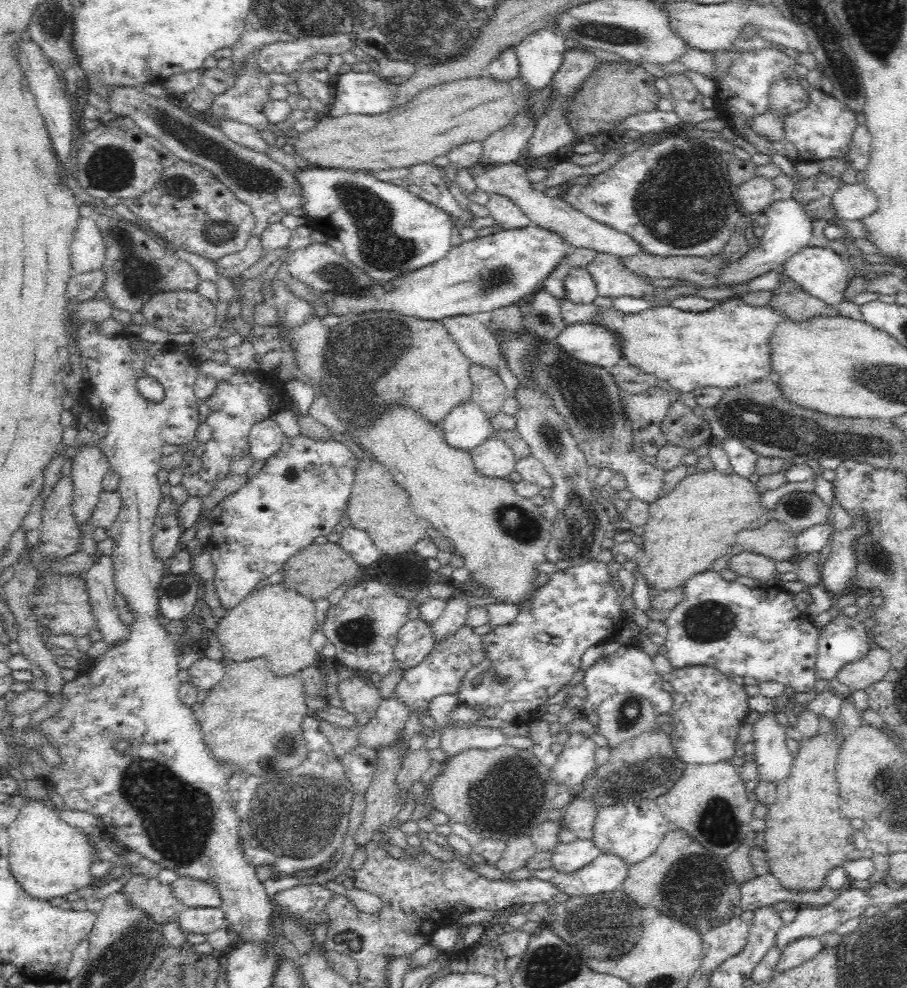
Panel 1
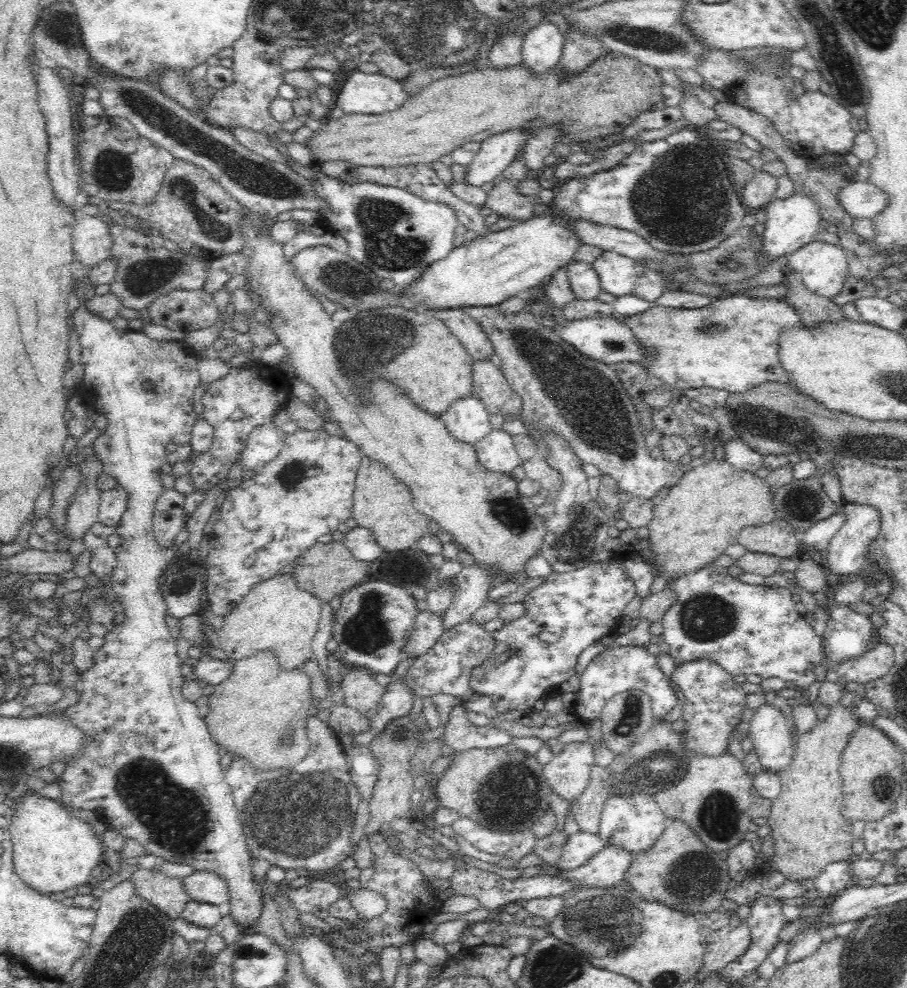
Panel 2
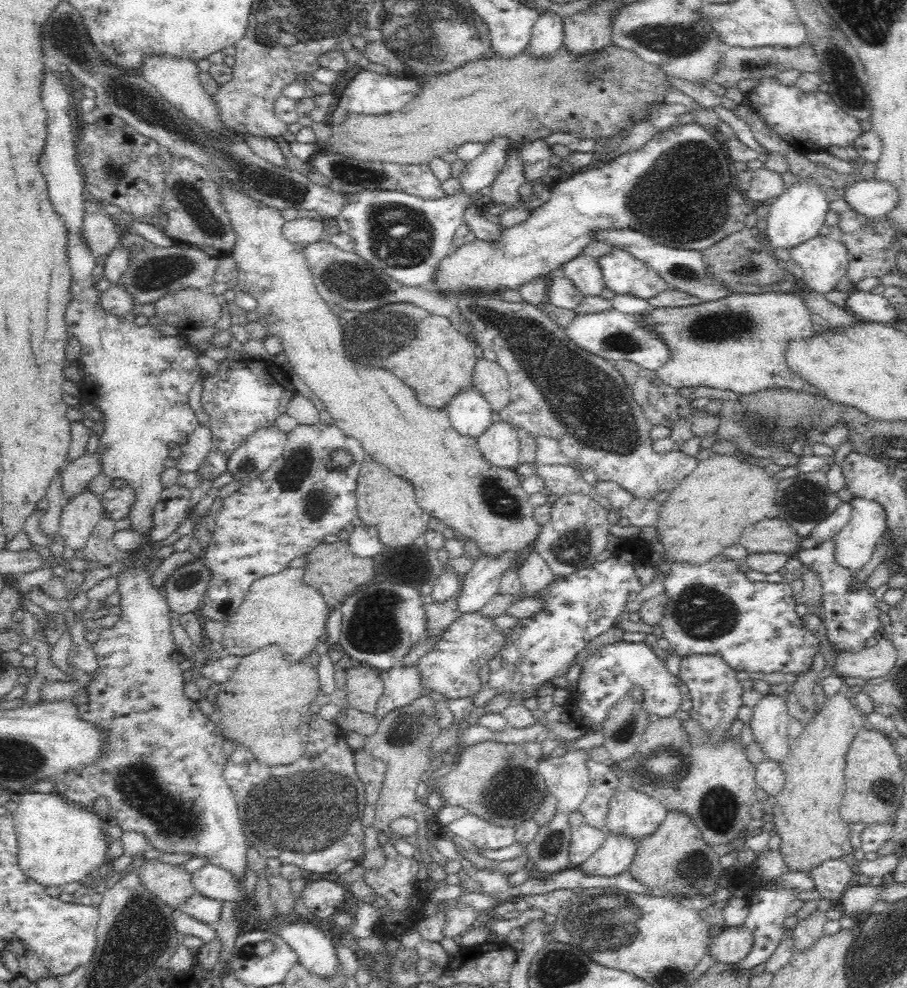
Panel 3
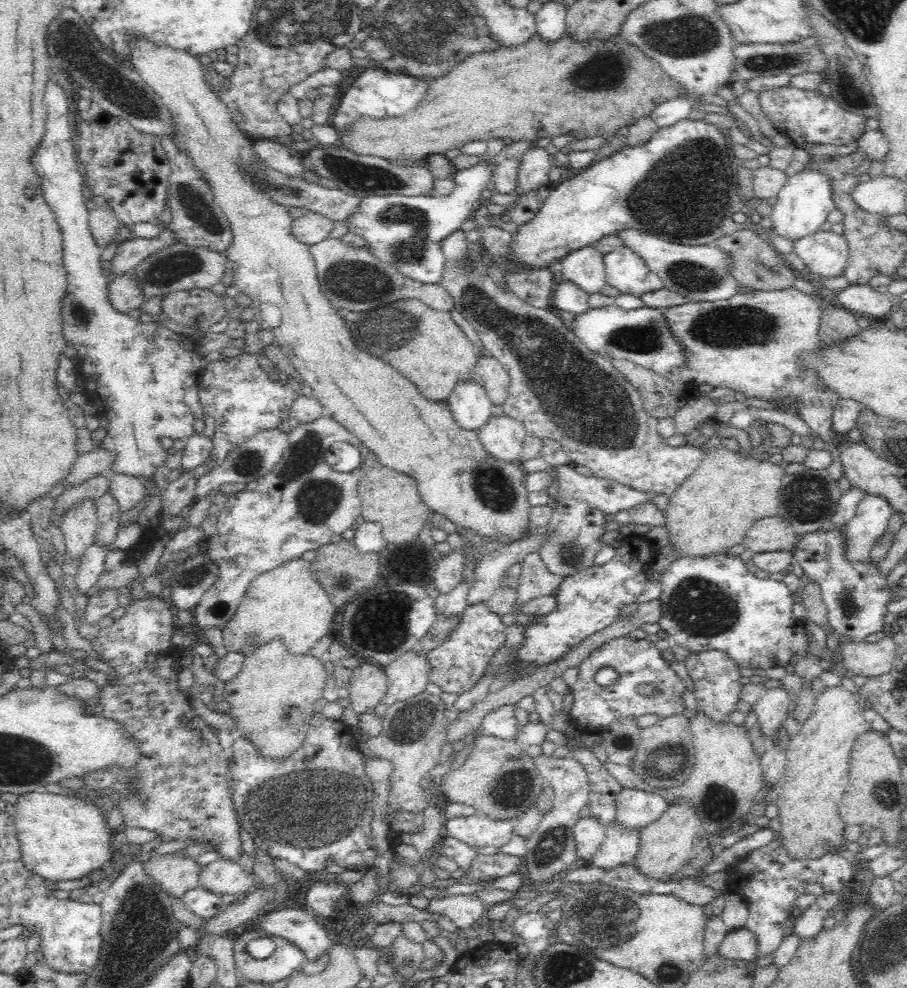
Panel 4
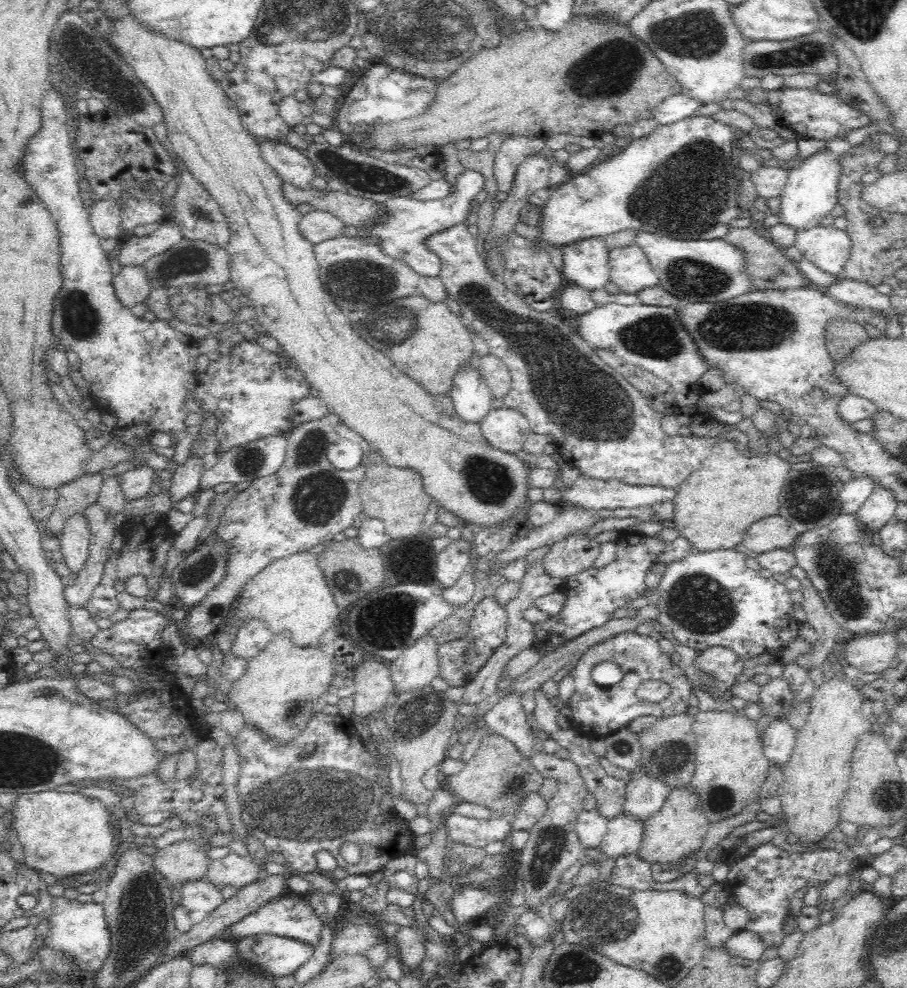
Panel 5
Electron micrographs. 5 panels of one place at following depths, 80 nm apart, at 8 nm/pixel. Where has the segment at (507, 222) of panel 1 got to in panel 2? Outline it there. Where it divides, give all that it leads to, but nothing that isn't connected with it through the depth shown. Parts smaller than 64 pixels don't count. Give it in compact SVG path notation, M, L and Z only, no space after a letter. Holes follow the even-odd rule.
M516 158L498 178L493 181L492 190L487 193L484 206L502 218L516 218L528 220L542 205L537 193L522 195L516 189L519 184L527 180L529 173L525 163Z

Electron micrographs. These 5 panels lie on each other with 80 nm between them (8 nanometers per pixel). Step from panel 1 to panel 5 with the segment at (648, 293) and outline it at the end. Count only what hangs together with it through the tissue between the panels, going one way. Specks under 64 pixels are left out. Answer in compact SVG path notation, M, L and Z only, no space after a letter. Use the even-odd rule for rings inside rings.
M636 244L609 250L610 281L628 294L659 284L646 253Z

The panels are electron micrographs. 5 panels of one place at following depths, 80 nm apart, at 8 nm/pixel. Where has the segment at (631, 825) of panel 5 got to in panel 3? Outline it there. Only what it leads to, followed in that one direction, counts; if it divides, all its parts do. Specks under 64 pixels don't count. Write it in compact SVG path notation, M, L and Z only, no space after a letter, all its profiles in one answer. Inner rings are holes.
M605 830L606 838L598 850L578 867L586 874L616 876L629 870L635 857L637 842L625 834L616 834Z

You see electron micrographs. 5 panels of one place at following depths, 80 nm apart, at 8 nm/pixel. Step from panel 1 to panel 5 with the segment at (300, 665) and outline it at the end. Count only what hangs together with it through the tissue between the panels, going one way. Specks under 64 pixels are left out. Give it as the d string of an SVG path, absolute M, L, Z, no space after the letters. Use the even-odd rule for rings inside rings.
M303 551L274 560L244 586L236 602L238 610L232 628L224 636L214 640L223 656L232 647L238 624L248 618L261 618L274 634L288 630L292 642L298 647L312 646L318 642L318 638L340 616L340 610L334 604L335 598L332 598L332 591L320 570L318 558L320 554Z

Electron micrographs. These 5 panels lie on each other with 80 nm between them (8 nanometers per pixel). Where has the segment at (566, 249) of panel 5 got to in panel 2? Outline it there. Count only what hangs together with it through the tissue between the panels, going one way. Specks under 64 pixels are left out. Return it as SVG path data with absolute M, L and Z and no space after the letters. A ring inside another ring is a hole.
M572 260L566 265L567 277L574 291L580 300L592 300L603 291L596 269L590 262Z

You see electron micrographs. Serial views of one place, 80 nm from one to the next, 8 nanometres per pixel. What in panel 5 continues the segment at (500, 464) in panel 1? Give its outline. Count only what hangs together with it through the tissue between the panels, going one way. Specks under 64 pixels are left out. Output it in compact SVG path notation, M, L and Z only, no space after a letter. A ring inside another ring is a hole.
M505 405L490 408L479 423L488 442L510 454L523 450L525 440L532 433L528 419L519 410Z

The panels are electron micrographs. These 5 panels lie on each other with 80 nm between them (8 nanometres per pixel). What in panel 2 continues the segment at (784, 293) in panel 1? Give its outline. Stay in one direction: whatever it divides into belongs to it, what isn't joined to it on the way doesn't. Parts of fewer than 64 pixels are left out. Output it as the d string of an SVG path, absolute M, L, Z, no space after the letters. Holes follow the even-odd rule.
M789 264L782 267L783 283L788 287L785 301L795 306L806 327L815 327L823 322L846 320L840 306L832 303L829 298L810 292L801 280L801 274Z

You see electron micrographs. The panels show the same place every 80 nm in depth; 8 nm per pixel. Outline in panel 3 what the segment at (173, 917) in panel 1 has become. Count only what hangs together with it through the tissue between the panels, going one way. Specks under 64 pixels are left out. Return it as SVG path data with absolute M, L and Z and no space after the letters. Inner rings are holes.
M147 860L137 870L140 882L154 895L173 908L182 907L197 890L192 884L192 872L184 864L166 864Z

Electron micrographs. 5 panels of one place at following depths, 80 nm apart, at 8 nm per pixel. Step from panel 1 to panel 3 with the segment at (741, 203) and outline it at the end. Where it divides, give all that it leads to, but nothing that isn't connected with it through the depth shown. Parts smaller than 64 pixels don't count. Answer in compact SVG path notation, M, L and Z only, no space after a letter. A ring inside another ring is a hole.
M760 168L754 171L749 189L744 195L751 204L759 205L764 201L773 201L784 190L782 175L766 168Z

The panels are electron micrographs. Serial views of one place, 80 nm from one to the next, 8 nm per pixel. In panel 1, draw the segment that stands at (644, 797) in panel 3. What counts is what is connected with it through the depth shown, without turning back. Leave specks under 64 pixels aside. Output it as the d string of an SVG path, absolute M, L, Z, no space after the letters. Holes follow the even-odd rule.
M633 799L600 807L591 839L601 852L615 854L628 864L636 864L656 850L664 834L671 828L669 820L662 814L654 799Z

